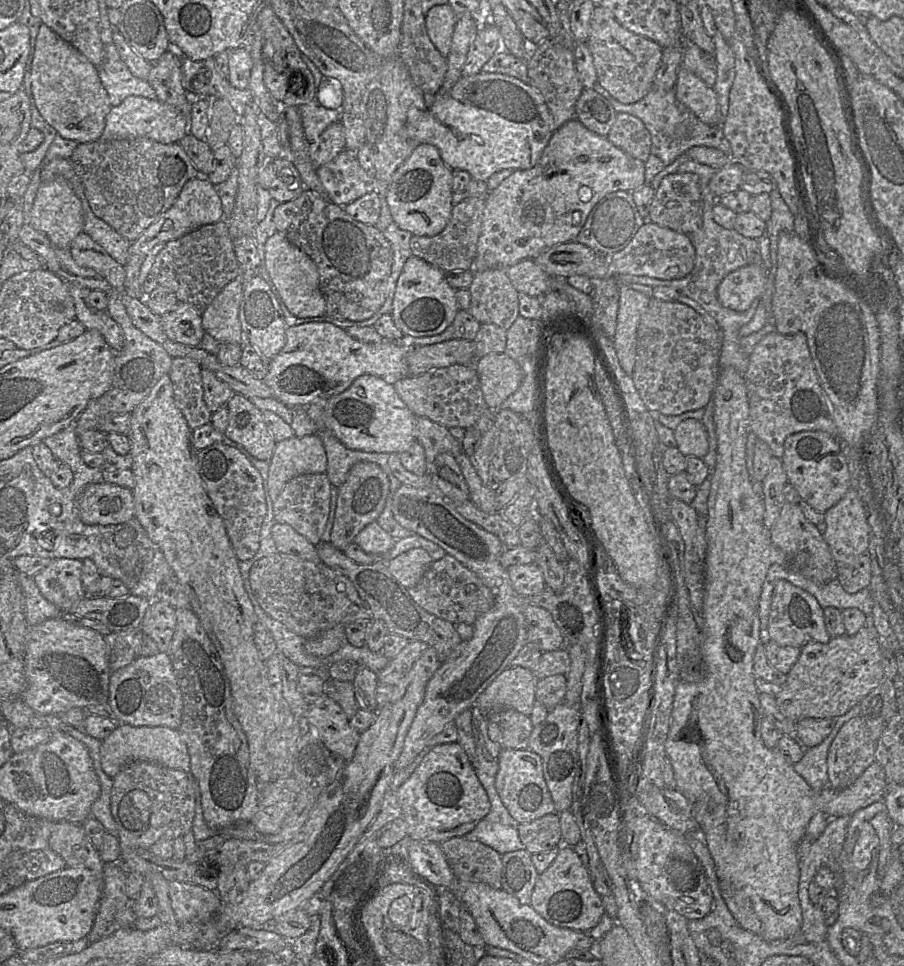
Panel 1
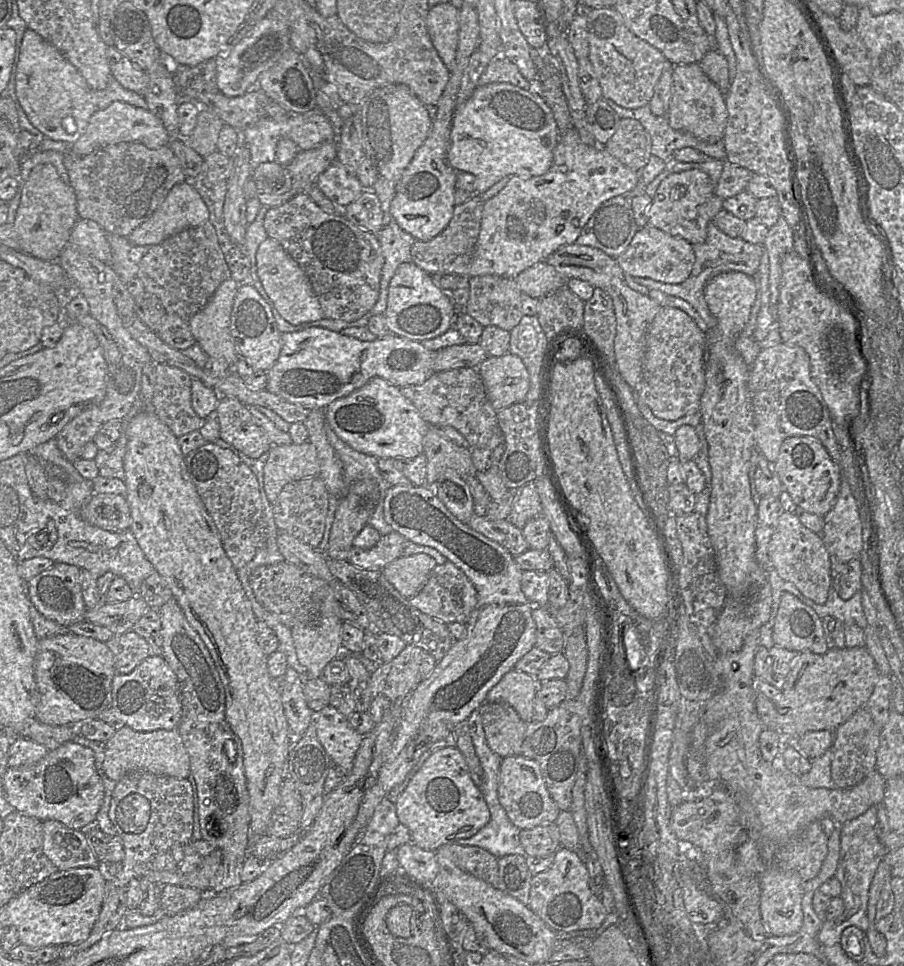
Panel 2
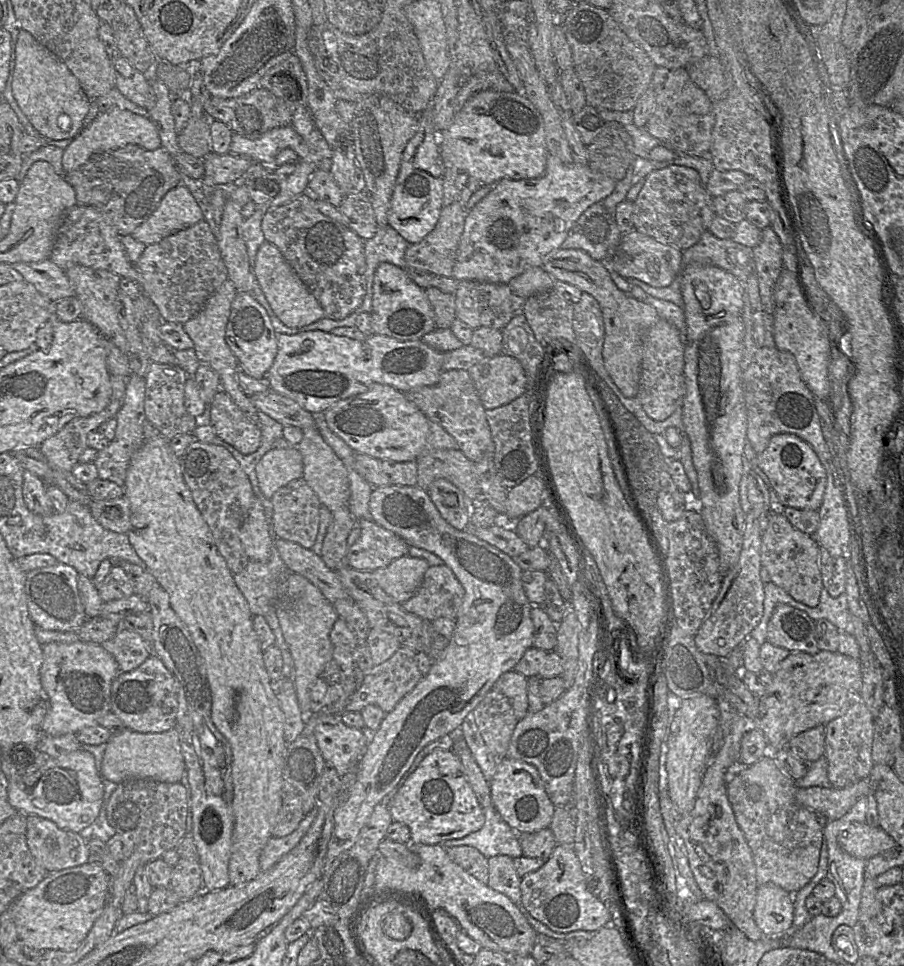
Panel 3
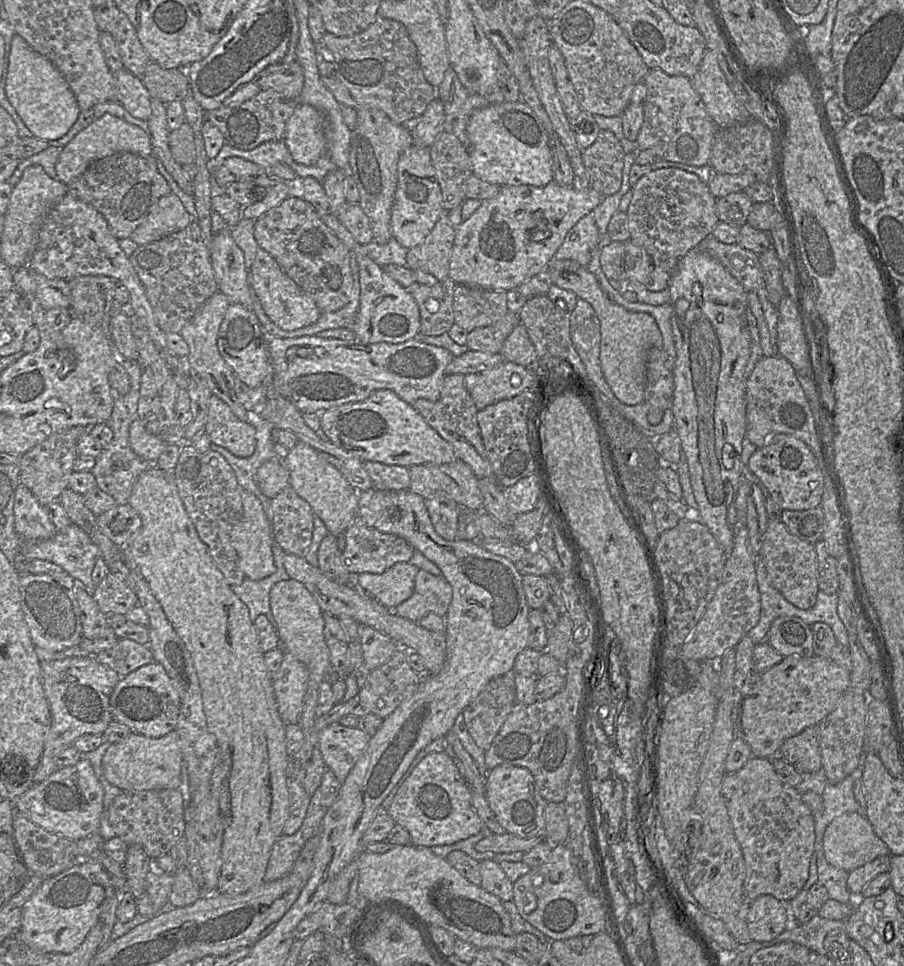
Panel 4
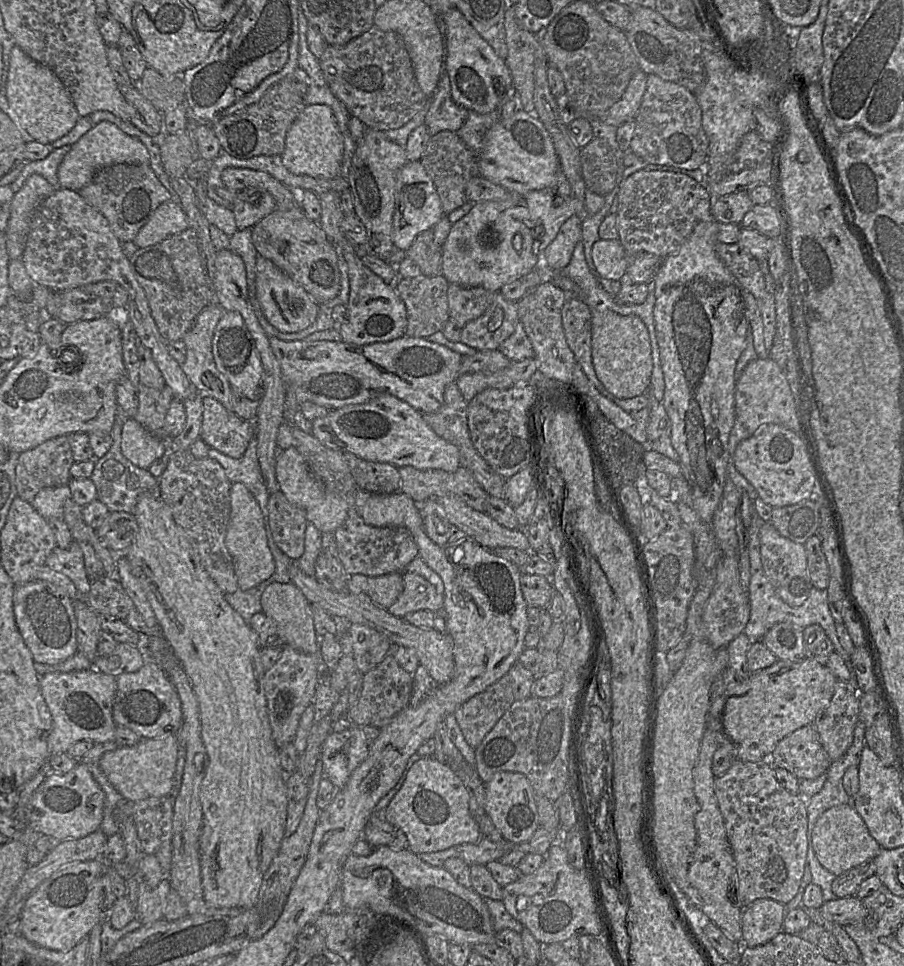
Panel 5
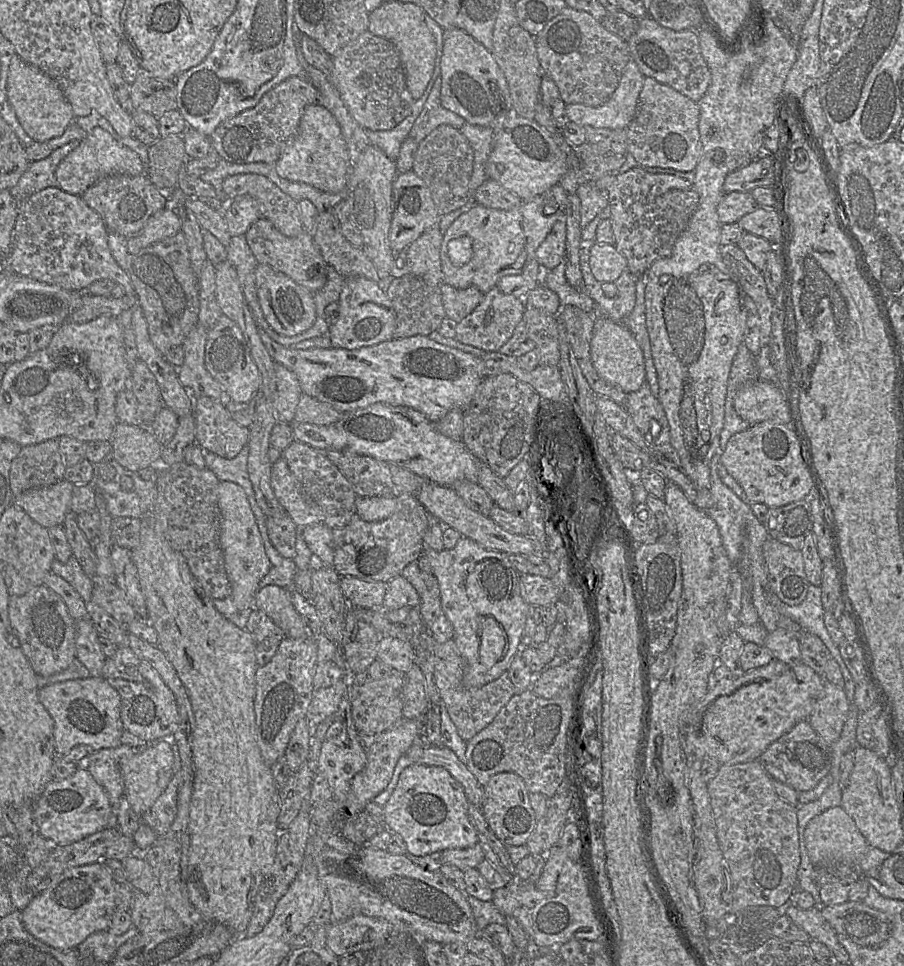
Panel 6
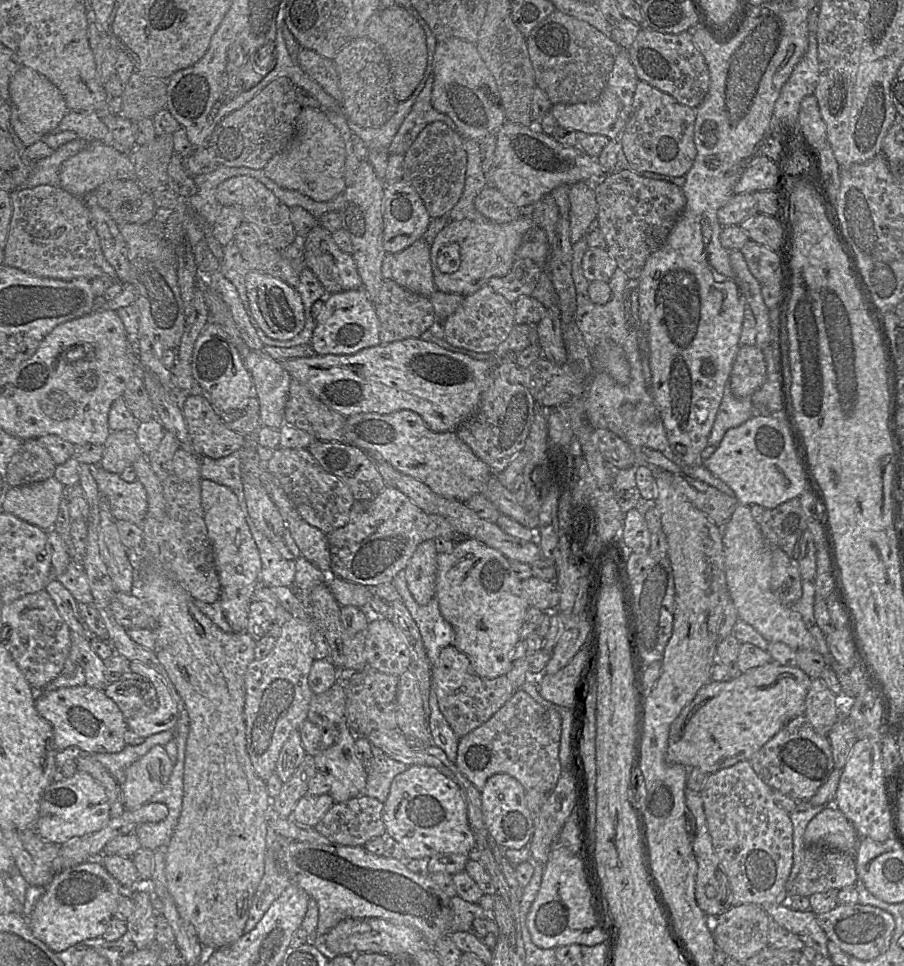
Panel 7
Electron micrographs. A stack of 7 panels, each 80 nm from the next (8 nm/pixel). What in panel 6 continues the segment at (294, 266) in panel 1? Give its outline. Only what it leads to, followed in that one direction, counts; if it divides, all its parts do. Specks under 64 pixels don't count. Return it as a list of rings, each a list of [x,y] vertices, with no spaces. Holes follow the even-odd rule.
[[[258,263],[255,273],[258,302],[269,326],[283,336],[294,336],[308,330],[316,320],[313,294],[290,277],[267,264]]]

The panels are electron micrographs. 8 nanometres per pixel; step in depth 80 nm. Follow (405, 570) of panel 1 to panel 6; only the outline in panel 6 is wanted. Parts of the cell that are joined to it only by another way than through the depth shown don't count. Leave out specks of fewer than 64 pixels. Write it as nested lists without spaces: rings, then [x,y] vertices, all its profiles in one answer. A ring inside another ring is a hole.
[[[352,576],[340,579],[341,591],[352,608],[381,608],[387,589],[387,582],[367,582]]]

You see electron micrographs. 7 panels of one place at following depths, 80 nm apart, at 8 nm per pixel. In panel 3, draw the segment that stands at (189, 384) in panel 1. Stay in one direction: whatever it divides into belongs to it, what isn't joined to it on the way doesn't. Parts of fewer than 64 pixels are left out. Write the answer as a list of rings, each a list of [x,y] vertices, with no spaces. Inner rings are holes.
[[[151,363],[145,377],[144,411],[146,420],[164,437],[171,440],[174,437],[193,433],[197,426],[196,418],[190,415],[184,405],[185,384],[187,373],[172,364]]]

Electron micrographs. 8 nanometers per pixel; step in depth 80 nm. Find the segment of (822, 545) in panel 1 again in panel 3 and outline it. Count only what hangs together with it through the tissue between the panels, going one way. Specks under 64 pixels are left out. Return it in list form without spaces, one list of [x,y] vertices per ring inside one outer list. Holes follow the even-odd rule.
[[[769,511],[760,552],[762,566],[767,569],[771,582],[798,602],[810,607],[819,604],[824,586],[819,568],[820,546],[814,537],[793,527],[783,514]]]

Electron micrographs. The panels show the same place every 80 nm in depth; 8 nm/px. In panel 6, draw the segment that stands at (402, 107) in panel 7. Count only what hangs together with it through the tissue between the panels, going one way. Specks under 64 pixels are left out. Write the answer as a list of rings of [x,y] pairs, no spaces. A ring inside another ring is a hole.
[[[430,80],[424,94],[414,101],[412,105],[412,113],[397,126],[390,130],[366,129],[366,134],[370,140],[370,144],[379,147],[389,158],[396,160],[402,143],[409,136],[409,132],[413,127],[415,120],[423,109],[434,81],[435,80]]]

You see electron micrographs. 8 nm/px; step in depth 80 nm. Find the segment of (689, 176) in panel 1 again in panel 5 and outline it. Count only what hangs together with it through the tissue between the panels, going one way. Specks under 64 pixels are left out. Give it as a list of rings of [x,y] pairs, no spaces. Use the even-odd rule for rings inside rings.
[[[638,170],[619,182],[611,213],[617,217],[619,241],[629,257],[640,253],[652,253],[666,258],[678,251],[688,239],[695,226],[702,220],[713,218],[711,207],[714,201],[706,184],[701,184],[693,178],[669,171]]]

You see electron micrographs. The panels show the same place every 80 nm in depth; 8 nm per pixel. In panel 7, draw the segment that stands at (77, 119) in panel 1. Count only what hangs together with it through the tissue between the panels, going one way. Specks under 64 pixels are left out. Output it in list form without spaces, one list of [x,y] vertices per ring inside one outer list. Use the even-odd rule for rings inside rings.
[[[24,65],[11,78],[9,92],[11,103],[17,108],[21,120],[29,129],[42,135],[52,133],[69,111],[59,89],[45,76]]]

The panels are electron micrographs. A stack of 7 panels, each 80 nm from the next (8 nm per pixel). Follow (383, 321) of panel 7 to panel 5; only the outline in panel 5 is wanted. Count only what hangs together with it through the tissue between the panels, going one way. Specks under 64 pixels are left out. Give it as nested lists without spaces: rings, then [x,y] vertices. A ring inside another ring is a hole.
[[[442,275],[399,279],[394,288],[406,308],[407,327],[404,336],[427,338],[443,330],[450,320],[447,297],[449,286]]]

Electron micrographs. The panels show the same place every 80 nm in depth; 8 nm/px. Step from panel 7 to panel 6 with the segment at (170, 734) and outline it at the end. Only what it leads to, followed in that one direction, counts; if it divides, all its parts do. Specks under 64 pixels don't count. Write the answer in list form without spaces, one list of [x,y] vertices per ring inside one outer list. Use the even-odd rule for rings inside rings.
[[[121,744],[116,748],[90,751],[80,766],[84,766],[105,790],[110,805],[109,827],[117,827],[117,808],[123,796],[123,778],[119,766],[122,758],[130,758],[143,748]]]

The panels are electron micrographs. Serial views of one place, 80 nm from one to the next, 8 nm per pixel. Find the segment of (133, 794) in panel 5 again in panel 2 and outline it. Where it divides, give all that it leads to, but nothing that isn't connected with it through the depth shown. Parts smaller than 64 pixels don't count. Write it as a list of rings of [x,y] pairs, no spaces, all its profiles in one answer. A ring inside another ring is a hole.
[[[124,725],[115,730],[114,735],[105,743],[102,770],[115,782],[126,773],[136,770],[185,779],[190,775],[190,760],[177,729],[143,732]]]

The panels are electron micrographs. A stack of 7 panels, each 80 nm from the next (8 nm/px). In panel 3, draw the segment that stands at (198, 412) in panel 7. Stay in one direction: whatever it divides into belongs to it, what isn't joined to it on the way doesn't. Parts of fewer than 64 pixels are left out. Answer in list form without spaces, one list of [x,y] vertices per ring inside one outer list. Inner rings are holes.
[[[216,393],[208,410],[209,424],[221,440],[243,455],[250,455],[259,448],[259,426],[248,419],[227,393]]]

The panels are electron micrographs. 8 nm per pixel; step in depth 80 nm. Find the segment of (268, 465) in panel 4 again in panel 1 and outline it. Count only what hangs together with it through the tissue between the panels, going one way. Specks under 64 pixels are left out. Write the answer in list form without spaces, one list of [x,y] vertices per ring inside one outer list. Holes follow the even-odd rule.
[[[321,435],[293,436],[277,442],[270,459],[266,497],[273,502],[294,477],[324,473],[326,468],[327,455]]]

